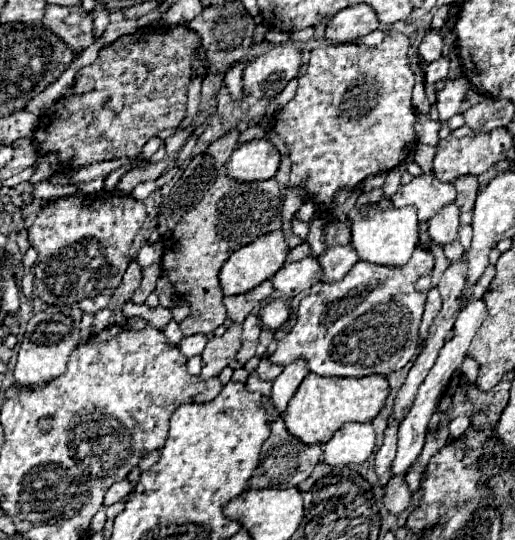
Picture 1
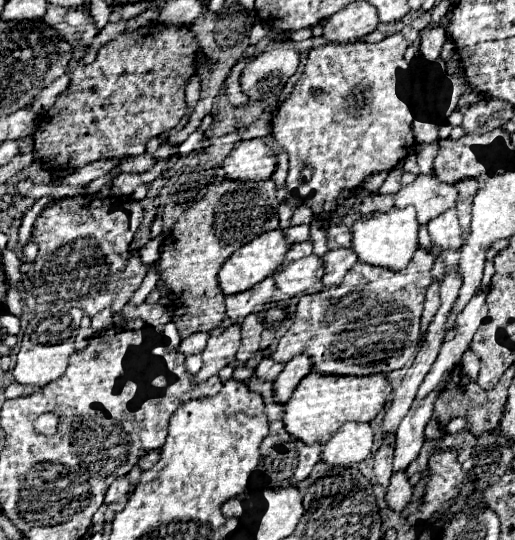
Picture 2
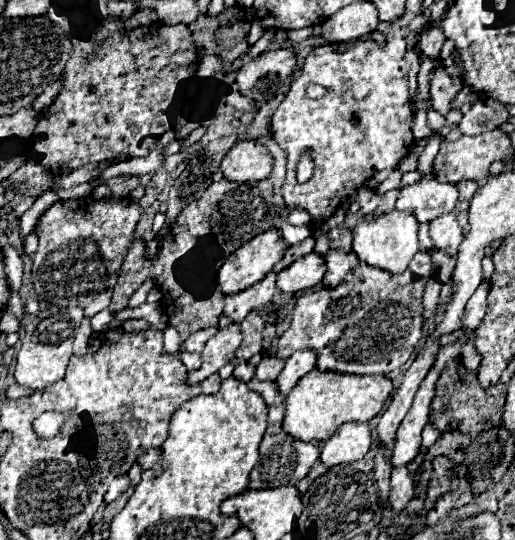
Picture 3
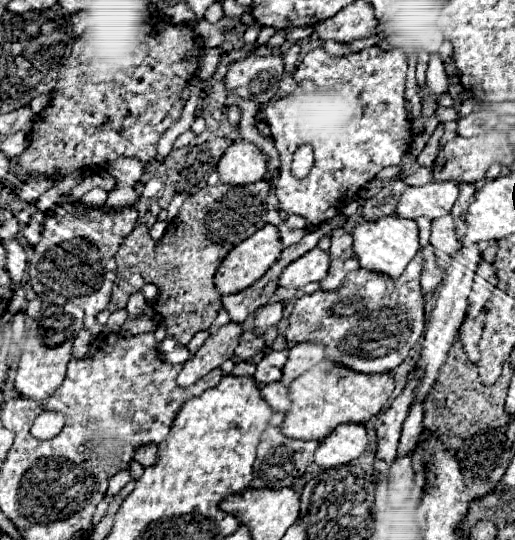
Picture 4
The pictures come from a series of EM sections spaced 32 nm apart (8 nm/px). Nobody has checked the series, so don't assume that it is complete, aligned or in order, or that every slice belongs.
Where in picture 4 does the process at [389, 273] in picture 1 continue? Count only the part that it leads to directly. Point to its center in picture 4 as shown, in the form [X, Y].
[370, 324]

